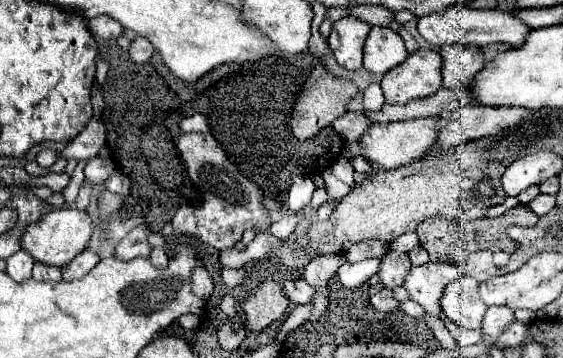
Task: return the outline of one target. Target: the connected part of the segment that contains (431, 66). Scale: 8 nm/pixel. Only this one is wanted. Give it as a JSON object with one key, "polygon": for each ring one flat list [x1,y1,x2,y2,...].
{"polygon":[[416,49,408,59,384,73,382,89,388,103,406,105,412,99,422,99,442,87,442,59,438,51]]}

